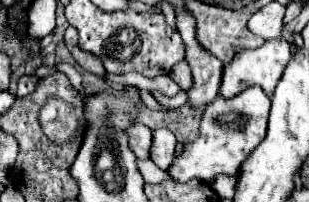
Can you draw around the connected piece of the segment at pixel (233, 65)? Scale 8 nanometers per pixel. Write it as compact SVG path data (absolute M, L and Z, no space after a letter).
M267 40L261 48L257 50L241 50L235 54L235 58L223 66L223 78L221 78L221 86L219 86L219 96L223 98L233 98L239 92L251 88L251 86L259 86L263 88L263 92L271 98L287 62L291 58L291 46L285 40Z

